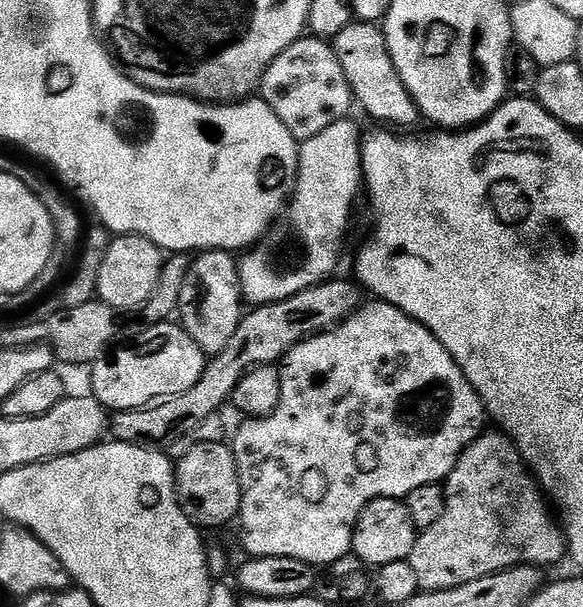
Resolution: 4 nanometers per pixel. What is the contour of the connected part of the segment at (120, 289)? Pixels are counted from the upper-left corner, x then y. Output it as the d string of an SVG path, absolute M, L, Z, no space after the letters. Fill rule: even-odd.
M132 235L114 236L103 255L96 296L121 315L128 309L144 310L159 283L166 260L166 254L155 243L151 243L151 239Z

